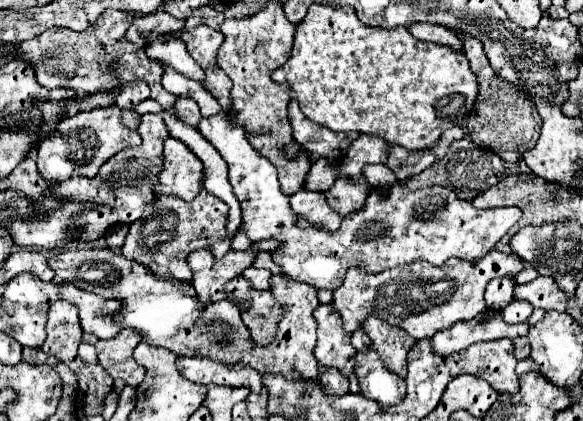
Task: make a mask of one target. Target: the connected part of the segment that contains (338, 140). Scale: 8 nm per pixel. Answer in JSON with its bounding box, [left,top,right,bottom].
[289,102,359,160]

